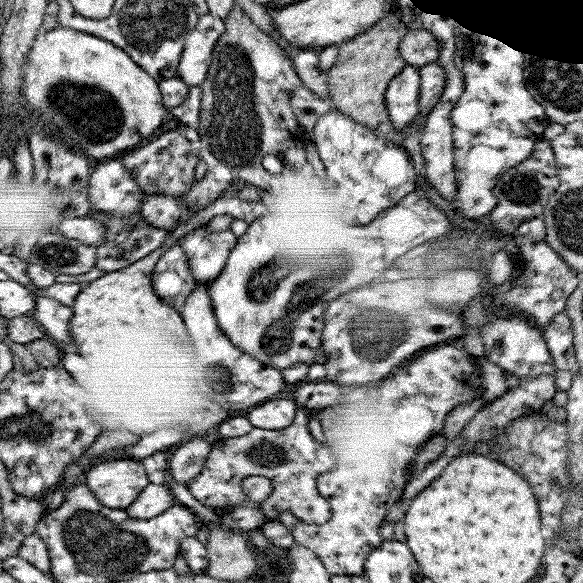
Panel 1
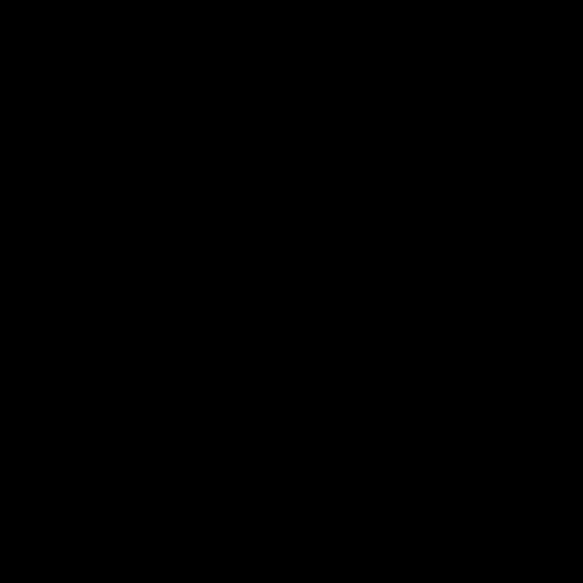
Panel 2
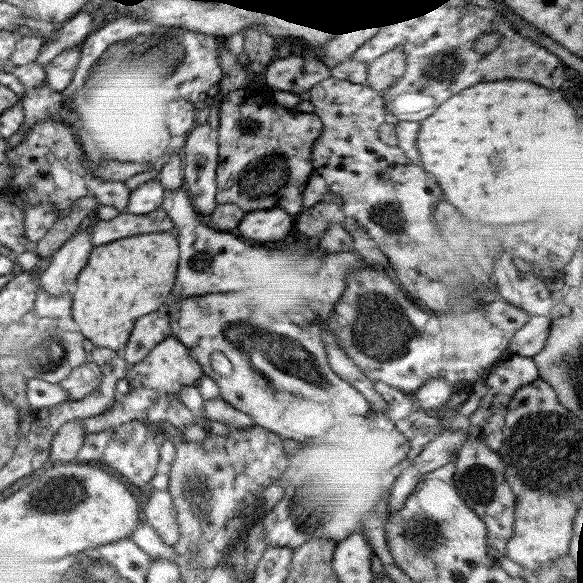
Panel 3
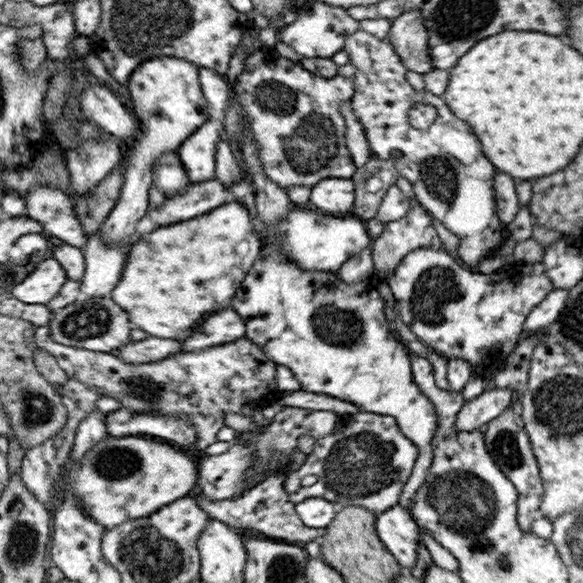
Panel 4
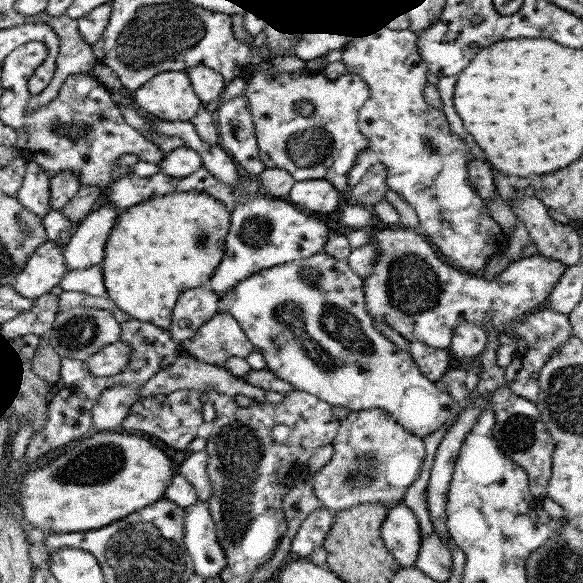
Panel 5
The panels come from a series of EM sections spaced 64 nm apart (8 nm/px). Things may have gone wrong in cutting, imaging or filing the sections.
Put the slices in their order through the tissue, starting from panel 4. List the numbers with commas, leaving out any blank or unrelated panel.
4, 3, 5, 1

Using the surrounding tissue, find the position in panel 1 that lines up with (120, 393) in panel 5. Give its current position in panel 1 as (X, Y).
(110, 198)

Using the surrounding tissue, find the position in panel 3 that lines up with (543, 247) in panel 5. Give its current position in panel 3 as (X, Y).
(511, 292)

